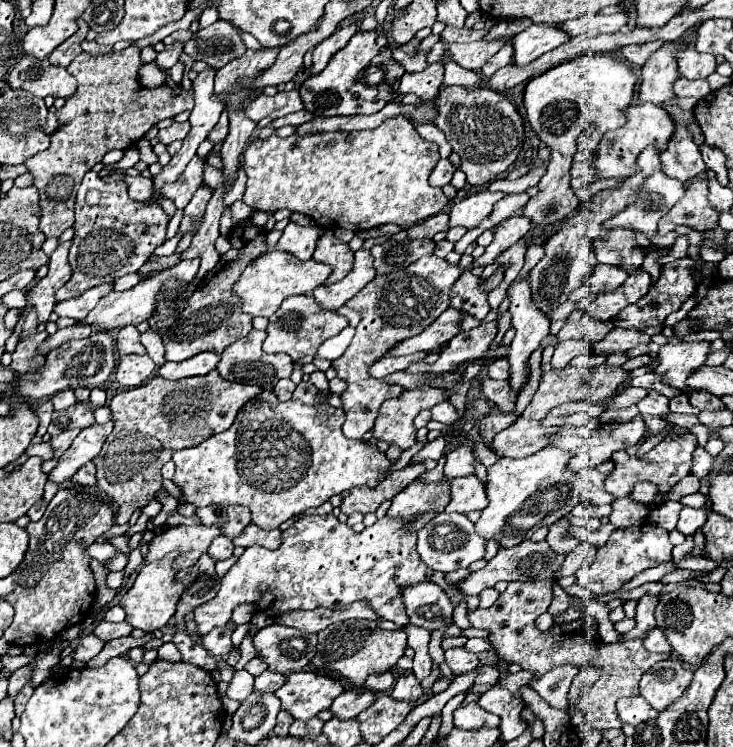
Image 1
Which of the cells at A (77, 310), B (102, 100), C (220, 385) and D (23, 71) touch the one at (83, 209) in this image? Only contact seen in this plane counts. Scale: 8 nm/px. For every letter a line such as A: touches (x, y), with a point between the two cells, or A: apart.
A: touches (85, 291)
B: touches (76, 194)
C: apart
D: apart

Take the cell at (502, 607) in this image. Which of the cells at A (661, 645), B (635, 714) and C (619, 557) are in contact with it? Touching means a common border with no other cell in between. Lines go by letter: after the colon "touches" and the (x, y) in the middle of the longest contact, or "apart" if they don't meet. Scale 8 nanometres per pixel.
A: touches (653, 651)
B: touches (617, 709)
C: apart

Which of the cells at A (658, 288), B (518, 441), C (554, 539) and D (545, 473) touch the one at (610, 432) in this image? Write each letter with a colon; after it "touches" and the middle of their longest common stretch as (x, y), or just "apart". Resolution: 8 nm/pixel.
A: apart
B: touches (551, 436)
C: apart
D: touches (569, 459)

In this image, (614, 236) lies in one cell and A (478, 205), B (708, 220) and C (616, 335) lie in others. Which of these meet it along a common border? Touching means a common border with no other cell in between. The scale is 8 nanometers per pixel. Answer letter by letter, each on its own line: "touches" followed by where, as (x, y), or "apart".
A: apart
B: apart
C: apart

